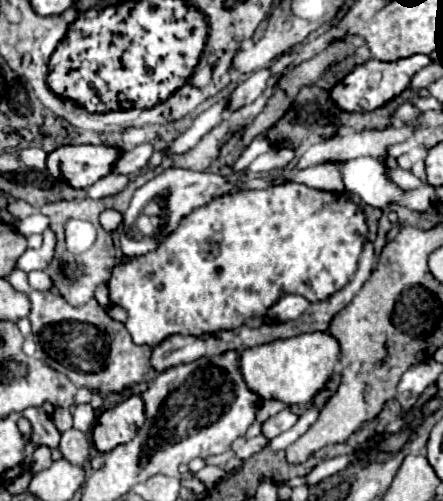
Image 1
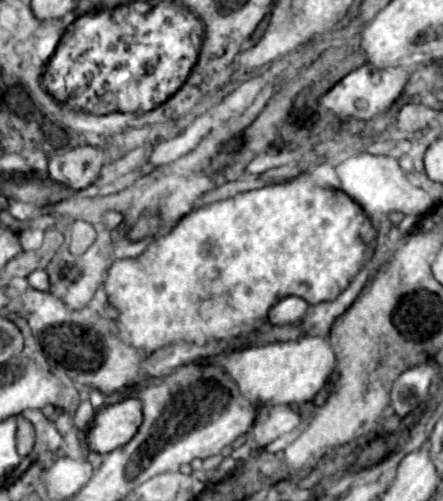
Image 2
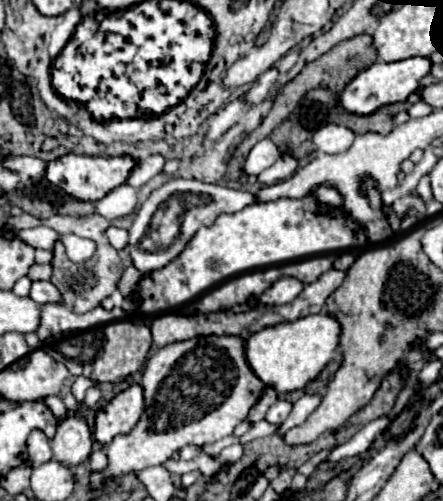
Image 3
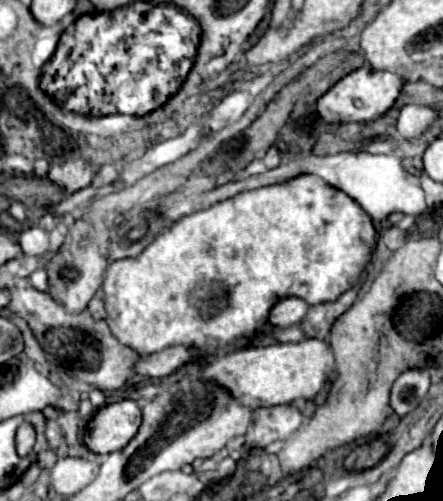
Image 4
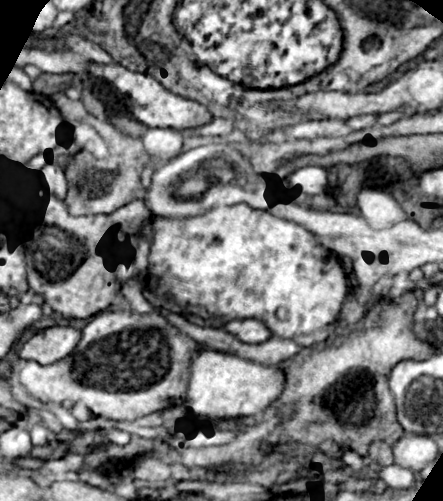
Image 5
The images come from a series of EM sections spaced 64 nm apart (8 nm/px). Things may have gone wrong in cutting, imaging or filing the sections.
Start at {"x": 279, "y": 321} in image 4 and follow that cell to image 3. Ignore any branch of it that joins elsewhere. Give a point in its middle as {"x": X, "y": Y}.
{"x": 286, "y": 289}

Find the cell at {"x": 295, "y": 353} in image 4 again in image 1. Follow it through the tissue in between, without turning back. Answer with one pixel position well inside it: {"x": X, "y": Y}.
{"x": 294, "y": 370}

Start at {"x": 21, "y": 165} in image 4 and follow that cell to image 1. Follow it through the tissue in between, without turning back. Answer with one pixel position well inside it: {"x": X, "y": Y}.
{"x": 7, "y": 164}

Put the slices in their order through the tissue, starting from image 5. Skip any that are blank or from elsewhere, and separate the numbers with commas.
5, 3, 1, 2, 4

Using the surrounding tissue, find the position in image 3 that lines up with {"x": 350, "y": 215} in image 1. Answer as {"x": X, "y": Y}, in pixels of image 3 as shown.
{"x": 356, "y": 231}

